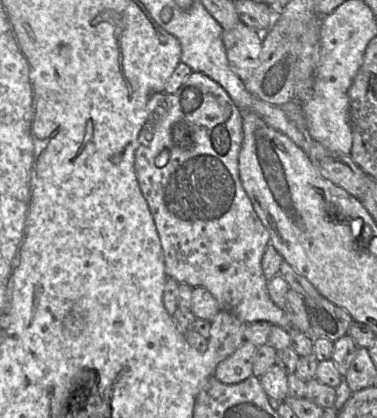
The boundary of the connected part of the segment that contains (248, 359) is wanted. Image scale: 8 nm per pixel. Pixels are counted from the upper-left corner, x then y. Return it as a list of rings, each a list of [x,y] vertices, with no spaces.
[[[245,341],[233,354],[221,361],[214,377],[223,384],[237,384],[253,375],[253,363],[258,347]]]

